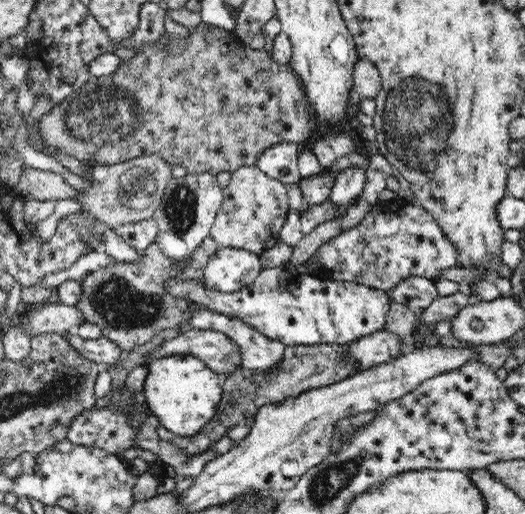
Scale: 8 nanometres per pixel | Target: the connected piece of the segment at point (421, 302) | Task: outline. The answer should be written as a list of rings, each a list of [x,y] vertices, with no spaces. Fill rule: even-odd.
[[[408,277],[401,281],[397,287],[390,291],[391,299],[399,302],[412,310],[425,309],[433,303],[439,293],[435,287],[435,281],[425,277]]]

